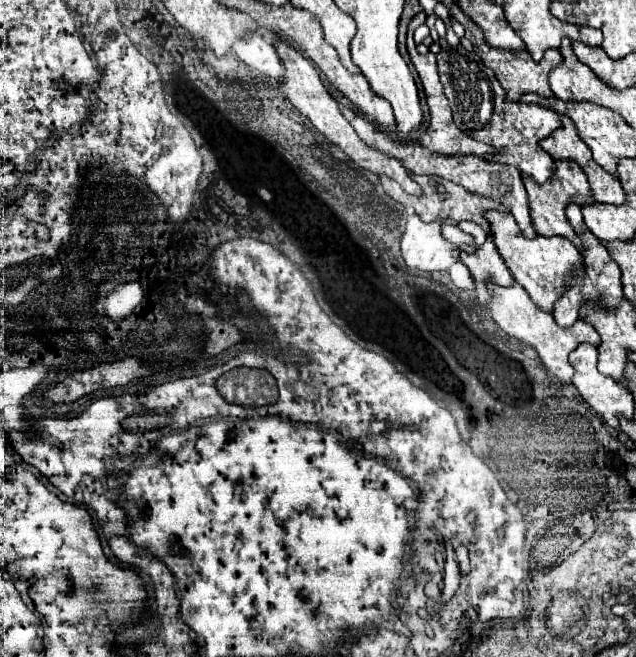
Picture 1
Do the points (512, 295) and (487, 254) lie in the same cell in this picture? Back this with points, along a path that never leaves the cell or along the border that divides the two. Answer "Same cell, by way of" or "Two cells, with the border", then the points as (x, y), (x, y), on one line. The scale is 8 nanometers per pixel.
Two cells, with the border (487, 304), (488, 299), (490, 299), (489, 291), (486, 289), (489, 280), (504, 287), (510, 286), (514, 282)

